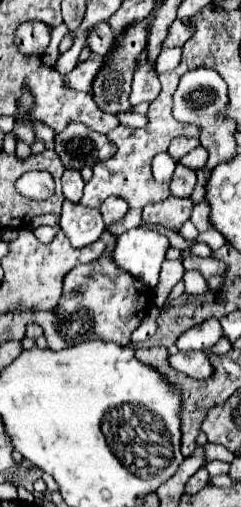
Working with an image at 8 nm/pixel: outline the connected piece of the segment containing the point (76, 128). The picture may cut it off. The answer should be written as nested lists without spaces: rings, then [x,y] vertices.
[[[70,122],[64,132],[58,132],[54,138],[56,154],[60,156],[66,168],[80,170],[82,166],[94,166],[100,156],[112,156],[114,146],[104,134],[90,130],[82,122]]]

